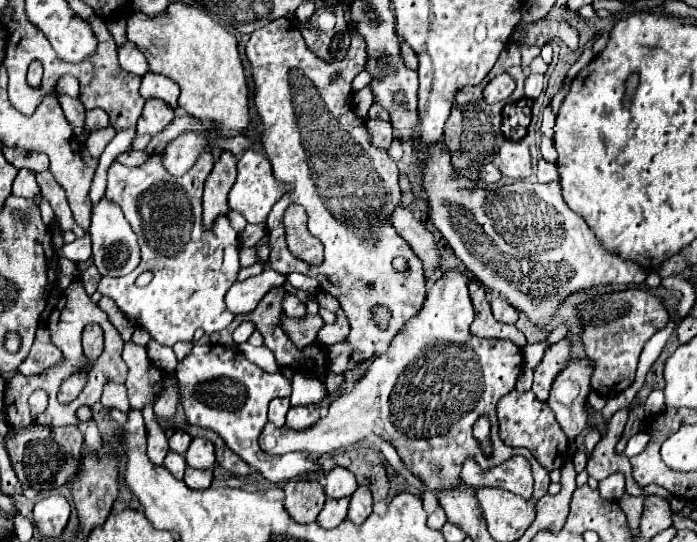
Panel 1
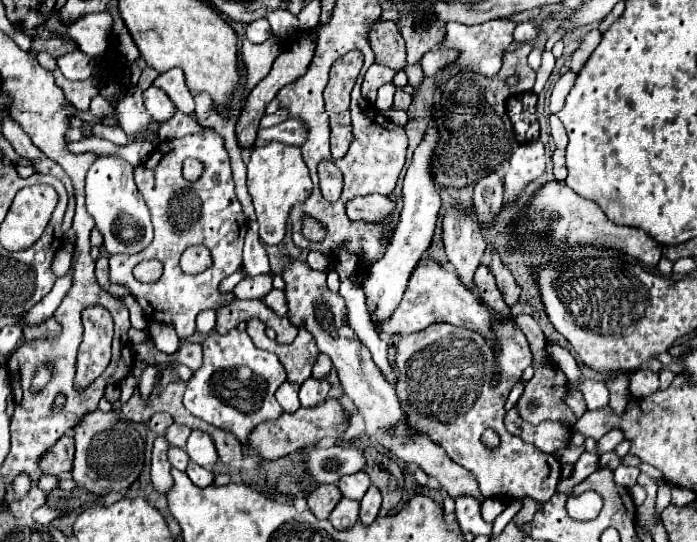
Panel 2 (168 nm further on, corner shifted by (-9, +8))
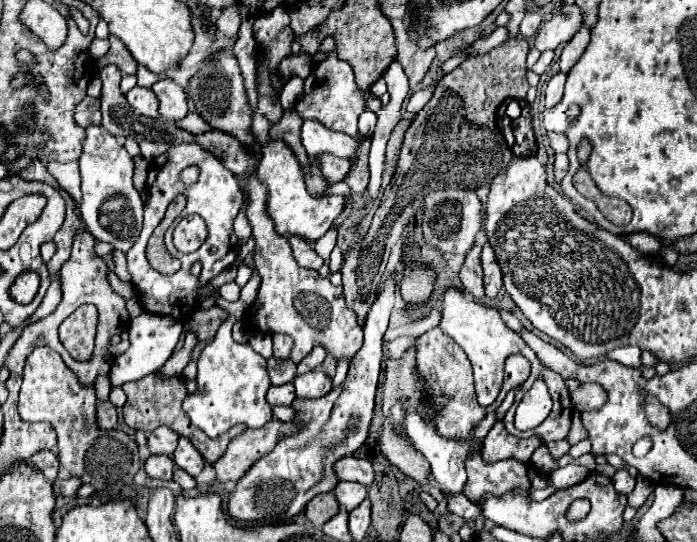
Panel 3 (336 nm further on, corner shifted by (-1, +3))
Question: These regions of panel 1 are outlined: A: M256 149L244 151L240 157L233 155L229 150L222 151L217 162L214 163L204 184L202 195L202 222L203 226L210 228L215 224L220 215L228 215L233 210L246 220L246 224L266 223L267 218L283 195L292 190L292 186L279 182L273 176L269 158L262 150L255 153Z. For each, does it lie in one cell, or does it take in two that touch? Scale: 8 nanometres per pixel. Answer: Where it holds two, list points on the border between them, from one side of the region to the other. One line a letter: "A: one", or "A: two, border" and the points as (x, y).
A: two, border (239, 157), (236, 162), (234, 183), (227, 196), (227, 205), (230, 209)

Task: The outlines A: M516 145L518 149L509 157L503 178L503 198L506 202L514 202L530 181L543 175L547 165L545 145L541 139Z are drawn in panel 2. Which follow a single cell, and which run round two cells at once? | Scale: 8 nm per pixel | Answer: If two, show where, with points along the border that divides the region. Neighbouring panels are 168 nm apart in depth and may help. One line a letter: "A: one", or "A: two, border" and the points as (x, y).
A: one

